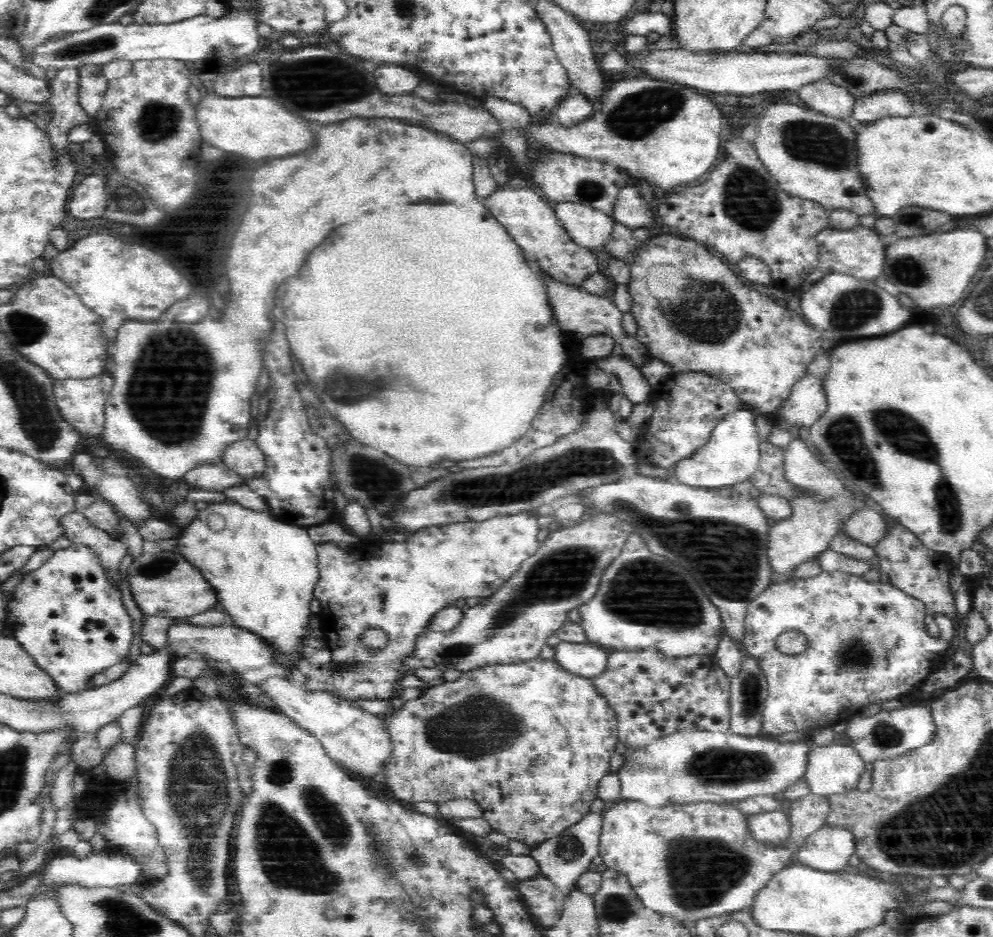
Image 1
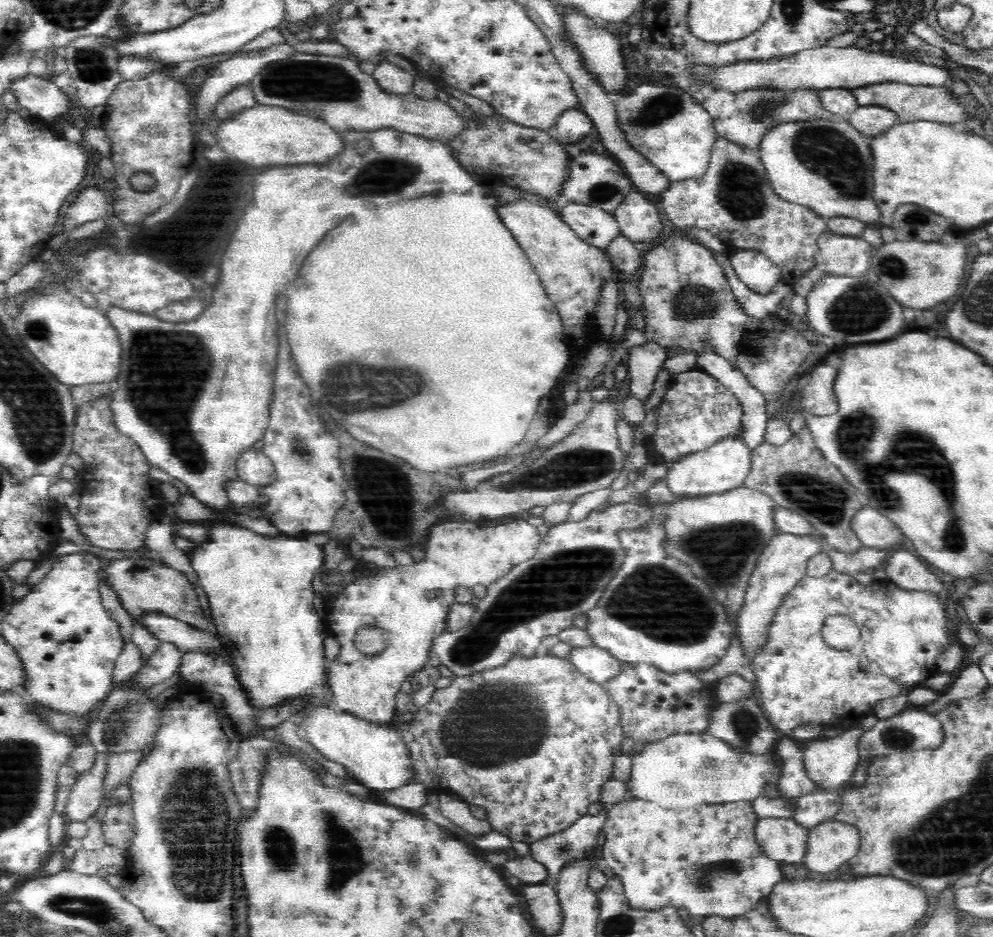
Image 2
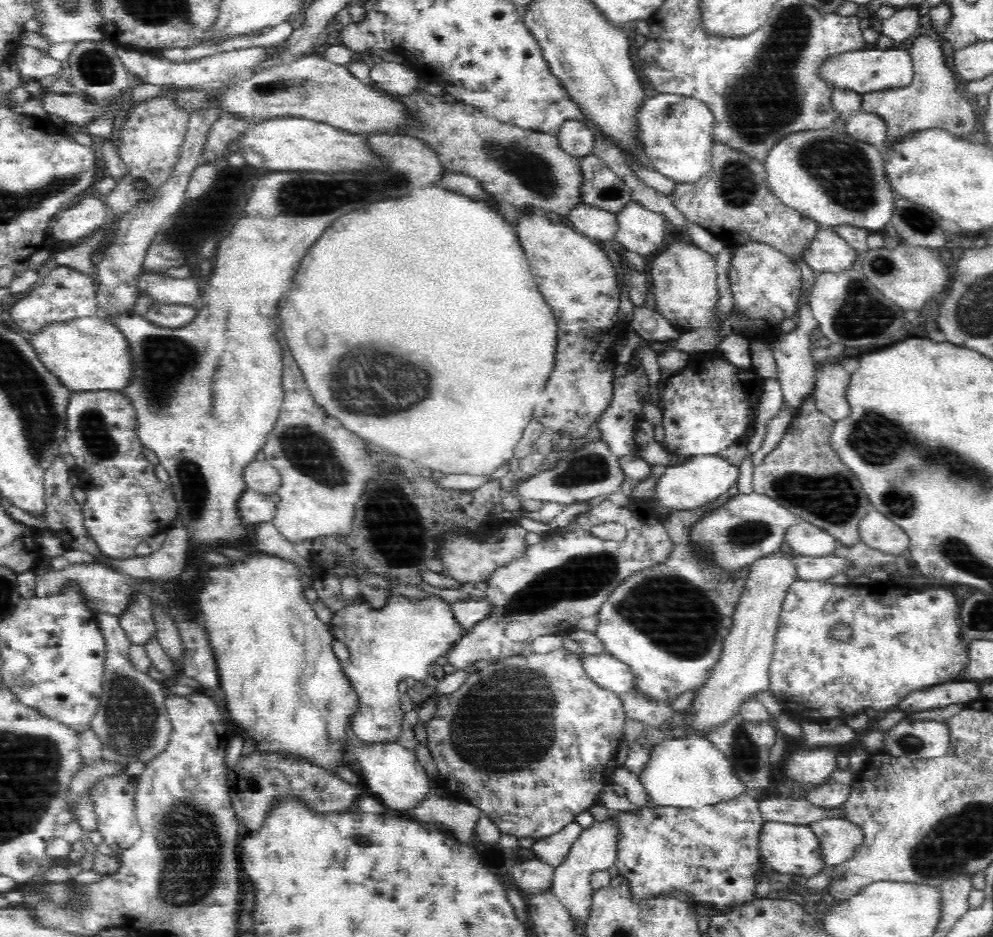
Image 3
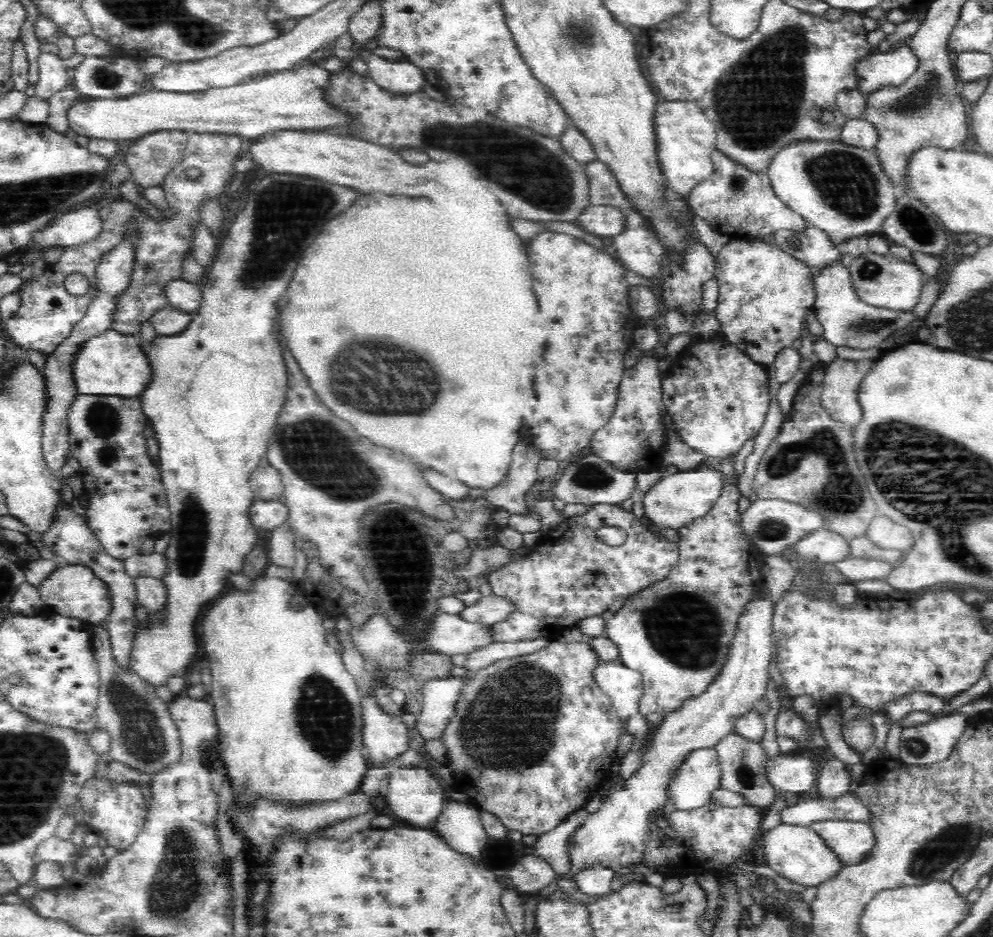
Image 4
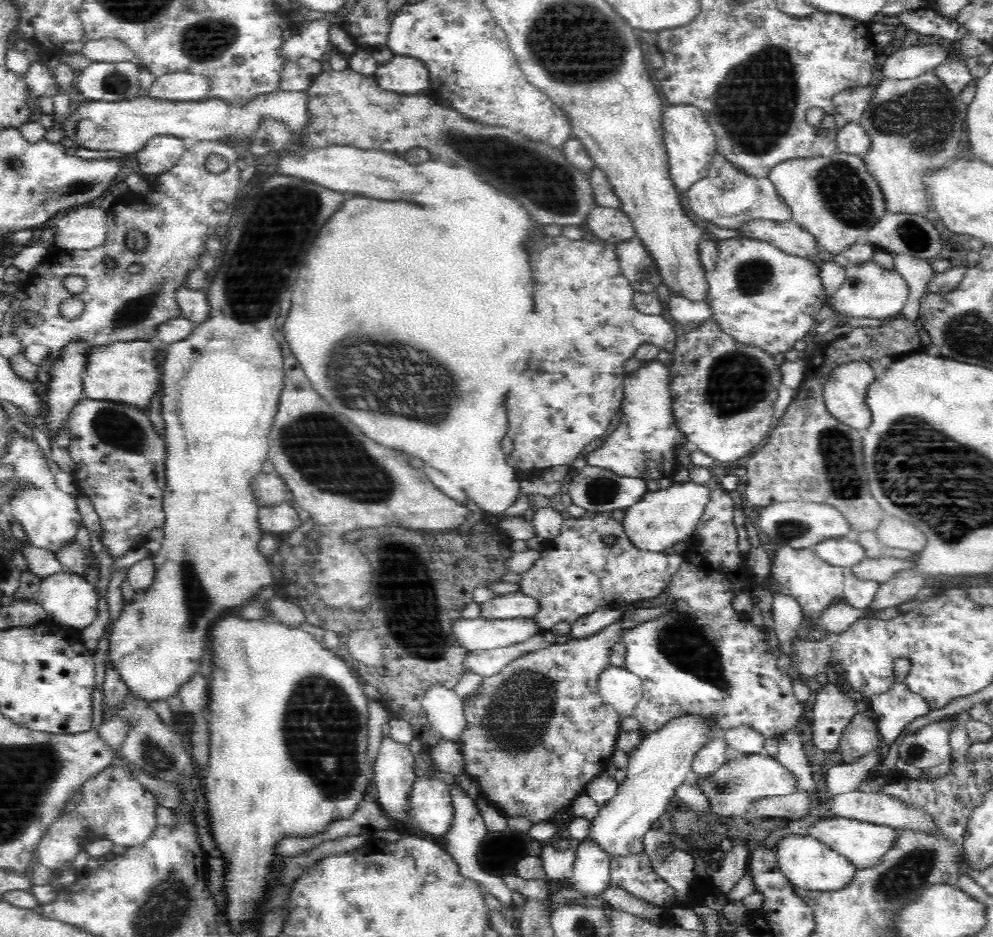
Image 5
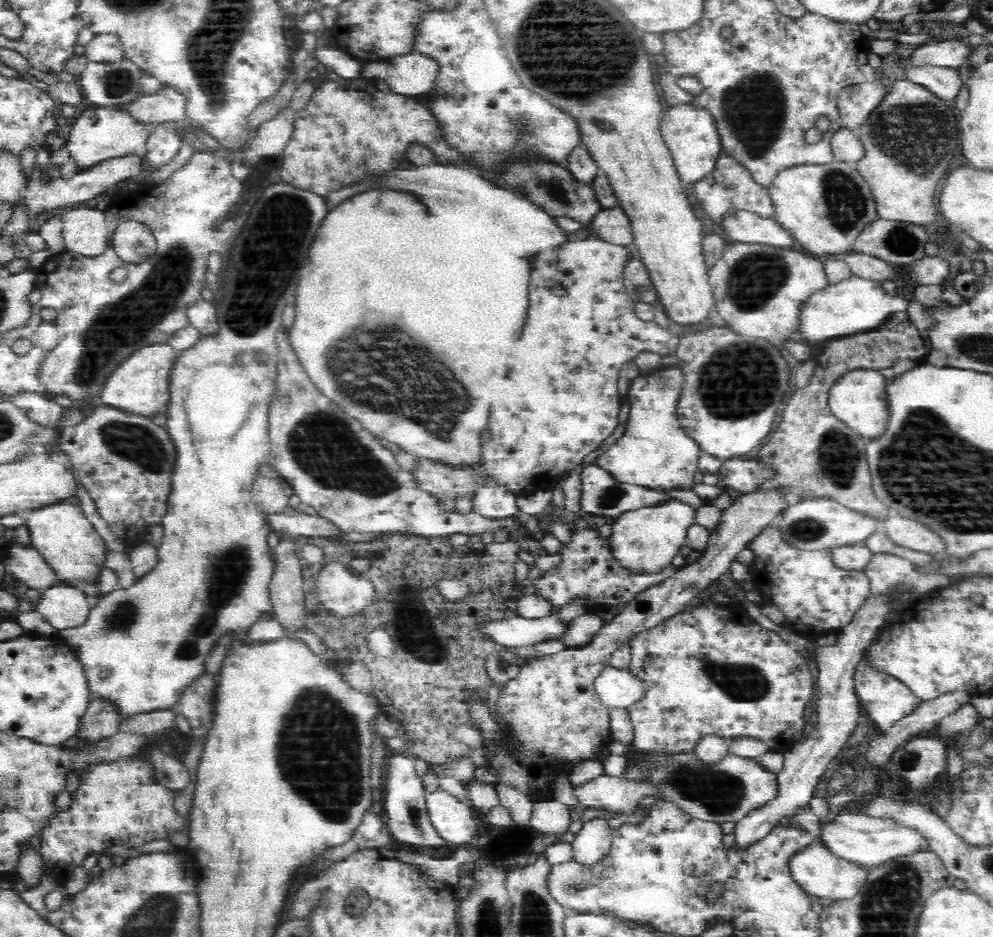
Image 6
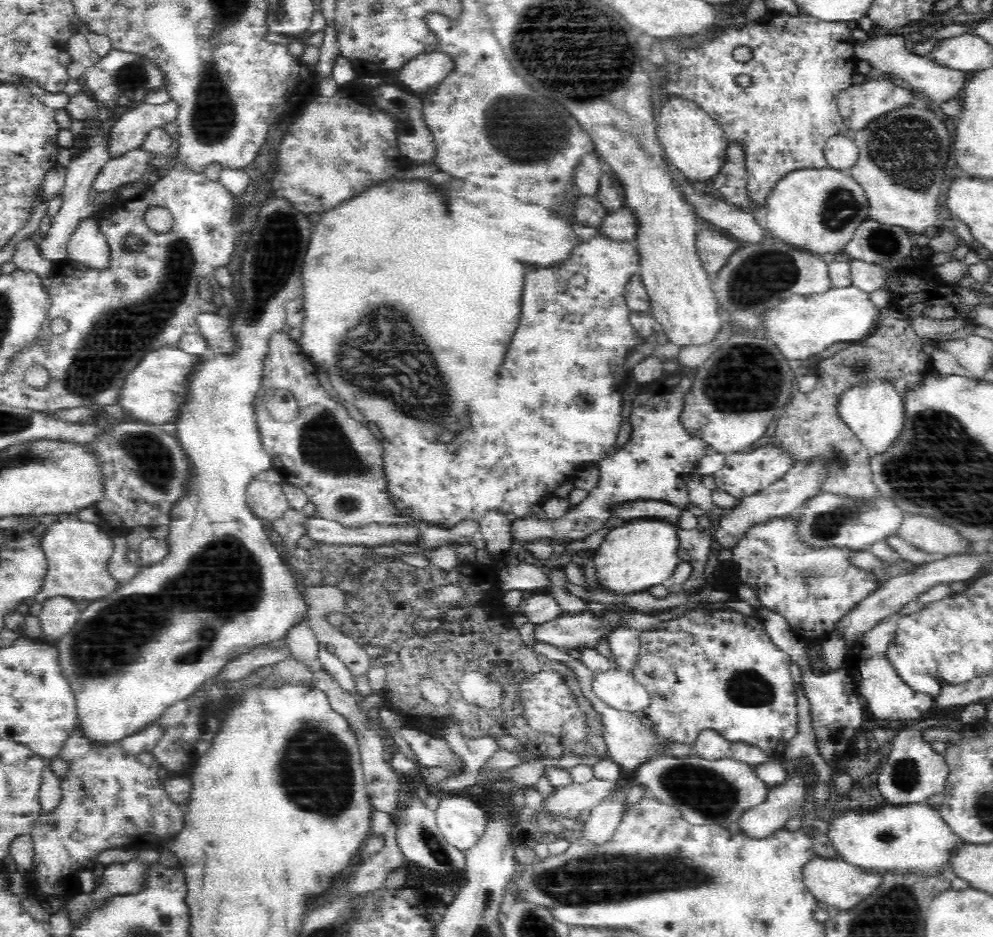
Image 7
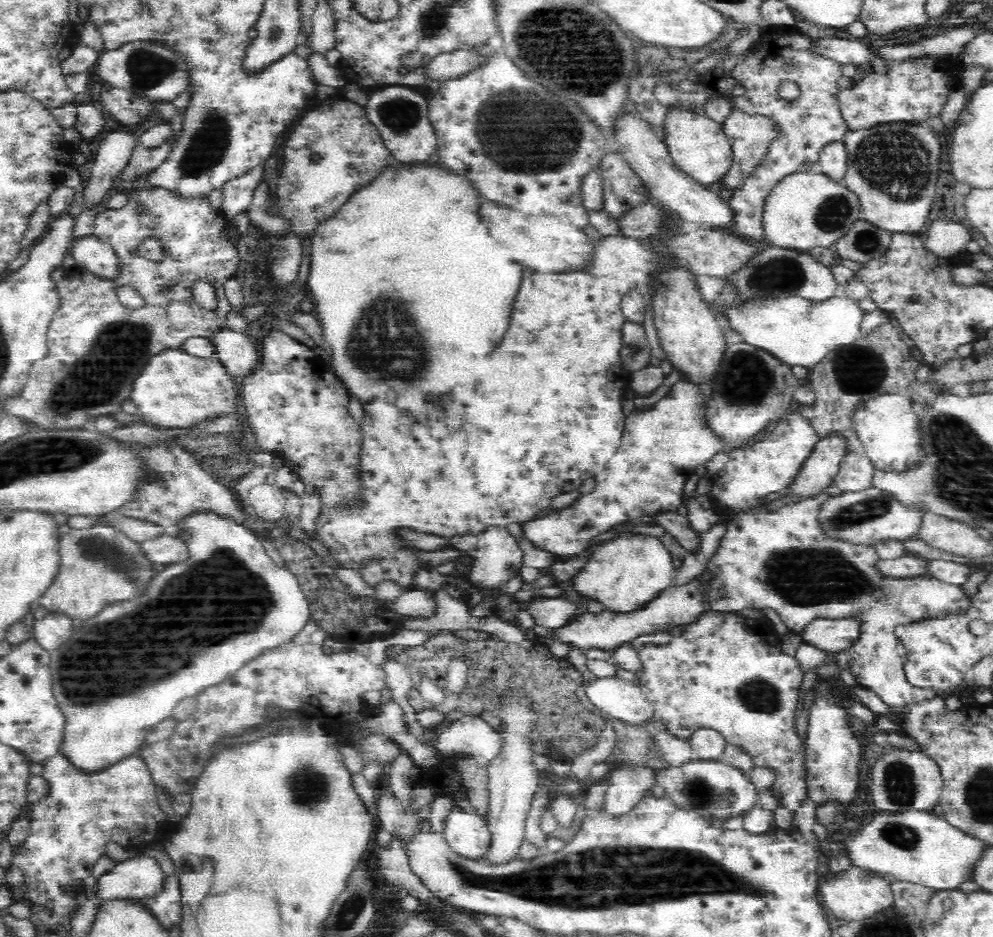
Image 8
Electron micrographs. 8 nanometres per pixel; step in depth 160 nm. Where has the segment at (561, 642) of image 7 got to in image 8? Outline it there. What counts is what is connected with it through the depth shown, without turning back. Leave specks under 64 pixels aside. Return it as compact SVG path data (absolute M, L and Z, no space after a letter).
M796 412L796 414L784 416L772 433L764 436L762 440L729 449L728 465L711 477L710 492L707 495L711 508L717 510L721 522L726 526L726 531L720 538L718 546L714 548L714 554L706 560L702 574L692 578L686 584L668 587L658 599L644 610L636 611L635 614L586 612L568 626L553 630L555 634L563 642L569 642L574 646L613 650L624 643L630 643L638 636L656 634L656 632L679 633L686 627L695 626L704 615L738 614L744 610L758 611L770 608L778 613L782 622L792 632L802 630L808 621L815 618L848 619L856 623L856 640L848 648L837 651L834 654L834 660L839 668L844 668L854 675L858 686L876 692L891 709L900 709L904 704L940 694L938 688L920 688L907 682L904 670L906 652L895 632L898 628L909 624L968 615L971 604L974 602L973 598L968 596L960 586L938 580L929 572L906 578L888 576L878 567L881 558L874 544L828 536L819 521L819 514L823 504L831 498L831 495L821 492L815 497L804 498L802 501L785 505L778 510L766 508L770 502L766 502L764 498L772 492L780 492L784 488L793 486L820 439L820 434L816 433L811 421L800 412Z

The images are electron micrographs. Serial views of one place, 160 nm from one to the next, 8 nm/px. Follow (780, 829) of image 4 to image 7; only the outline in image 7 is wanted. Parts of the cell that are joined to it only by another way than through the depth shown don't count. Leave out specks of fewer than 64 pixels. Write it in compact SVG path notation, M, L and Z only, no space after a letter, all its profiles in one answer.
M820 856L808 864L804 871L804 883L808 891L818 900L828 906L834 906L842 912L855 911L864 900L876 896L884 884L884 876L880 873L865 871L840 859L826 860Z

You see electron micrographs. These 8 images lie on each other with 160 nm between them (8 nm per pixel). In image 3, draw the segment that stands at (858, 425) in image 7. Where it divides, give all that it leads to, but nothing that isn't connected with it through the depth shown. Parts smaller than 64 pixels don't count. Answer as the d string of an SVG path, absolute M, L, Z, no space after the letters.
M827 363L819 368L813 389L818 409L836 422L848 419L852 414L852 405L847 398L850 384L851 374L842 365Z

